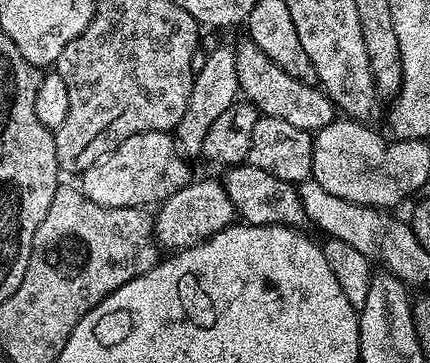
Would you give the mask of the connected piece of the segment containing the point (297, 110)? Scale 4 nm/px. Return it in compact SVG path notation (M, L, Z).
M250 40L236 47L238 84L242 95L264 116L286 120L299 129L316 132L336 119L337 109L316 85L297 82Z

